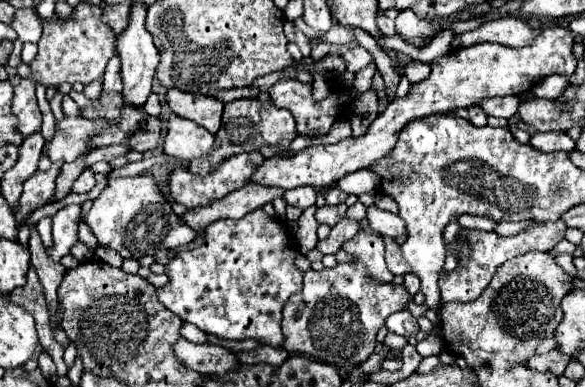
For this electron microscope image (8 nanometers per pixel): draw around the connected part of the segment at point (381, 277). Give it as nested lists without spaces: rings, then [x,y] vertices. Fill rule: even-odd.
[[[360,231],[356,237],[346,241],[342,249],[364,265],[368,277],[376,283],[390,283],[394,275],[388,271],[384,261],[384,239],[374,231]]]

